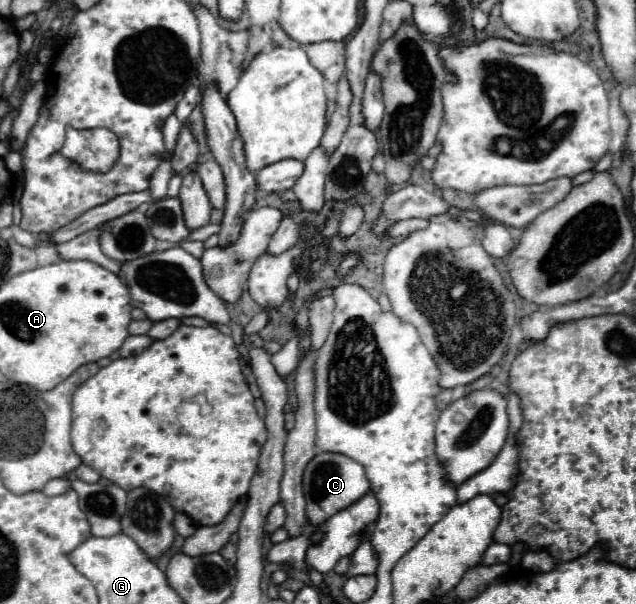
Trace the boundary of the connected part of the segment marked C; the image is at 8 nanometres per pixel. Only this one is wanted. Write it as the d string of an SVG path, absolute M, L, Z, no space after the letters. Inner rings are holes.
M319 453L315 455L303 473L303 493L307 501L307 519L311 525L319 525L333 517L337 511L359 501L371 489L363 465L341 455L341 453Z

